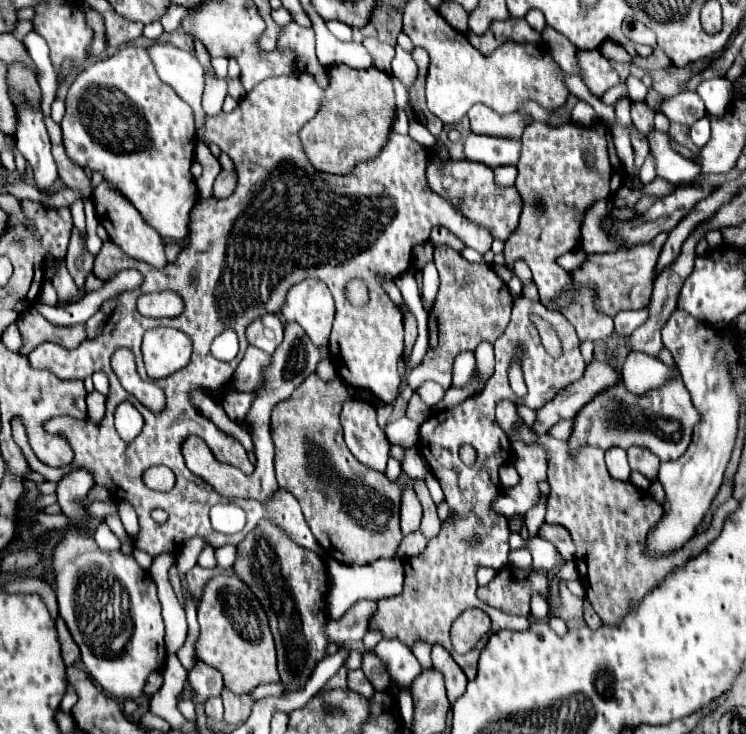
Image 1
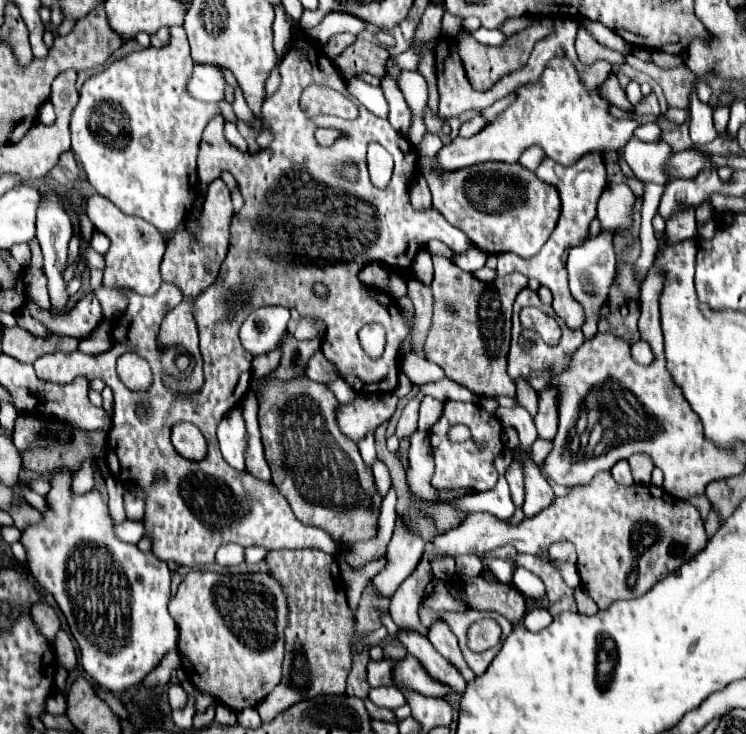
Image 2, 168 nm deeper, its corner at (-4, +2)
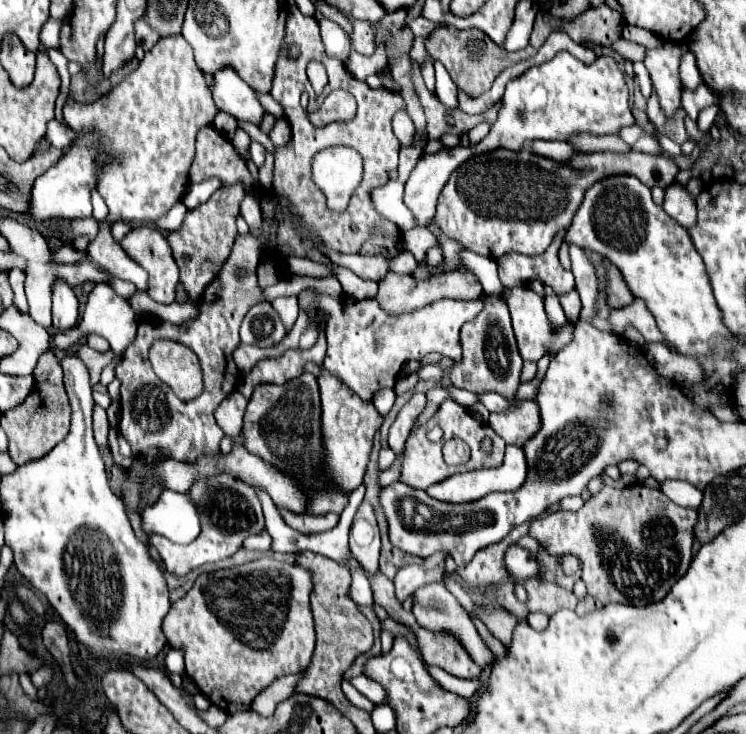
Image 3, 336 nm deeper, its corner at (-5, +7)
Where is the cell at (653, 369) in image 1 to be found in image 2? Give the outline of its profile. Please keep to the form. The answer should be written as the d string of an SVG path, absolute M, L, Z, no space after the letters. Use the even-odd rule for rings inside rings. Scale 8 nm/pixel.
M635 341L635 343L631 345L631 353L633 353L633 359L635 359L637 363L641 363L641 365L649 365L649 363L653 361L651 347L649 347L649 343L645 343L645 341Z

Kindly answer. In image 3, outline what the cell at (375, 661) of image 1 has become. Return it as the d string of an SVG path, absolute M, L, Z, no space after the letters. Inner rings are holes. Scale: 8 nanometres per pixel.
M426 664L426 670L428 674L448 692L454 692L462 698L472 698L476 694L476 690L480 688L480 680L462 680L462 678L456 678L444 670L440 670L438 666L430 666Z

